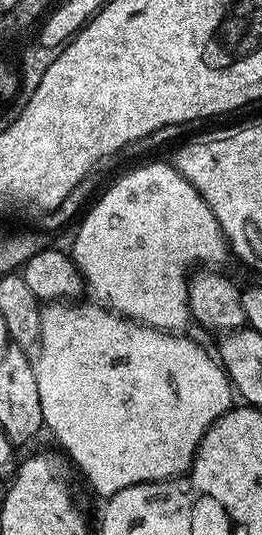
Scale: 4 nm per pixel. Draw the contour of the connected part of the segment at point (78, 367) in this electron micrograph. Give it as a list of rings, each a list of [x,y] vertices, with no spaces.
[[[52,301],[47,304],[41,310],[41,333],[38,344],[38,350],[34,355],[34,366],[36,368],[36,376],[38,377],[38,397],[42,401],[42,417],[44,418],[44,427],[46,431],[49,431],[50,434],[53,435],[54,438],[57,439],[58,442],[64,446],[63,454],[67,456],[69,460],[70,458],[76,462],[76,467],[78,470],[84,474],[84,479],[89,483],[90,486],[93,487],[94,490],[97,491],[101,497],[107,497],[109,495],[113,495],[114,493],[118,493],[122,489],[126,489],[130,485],[138,485],[139,483],[153,483],[154,481],[162,481],[163,479],[175,479],[177,477],[183,476],[185,472],[187,472],[188,468],[192,465],[192,460],[196,457],[196,450],[200,447],[200,442],[202,441],[202,437],[205,433],[208,432],[208,427],[210,425],[214,425],[214,421],[218,417],[222,417],[227,413],[227,411],[232,410],[234,406],[234,388],[232,383],[228,379],[227,373],[224,371],[223,367],[220,366],[219,362],[215,358],[212,359],[208,356],[208,351],[204,347],[199,347],[198,344],[195,343],[192,339],[187,339],[187,334],[184,333],[173,333],[170,331],[159,331],[158,329],[154,329],[153,327],[145,327],[131,319],[123,318],[116,314],[115,311],[95,302],[95,301],[87,301],[88,303],[84,303],[81,307],[72,307],[76,305],[69,305],[64,301]]]

